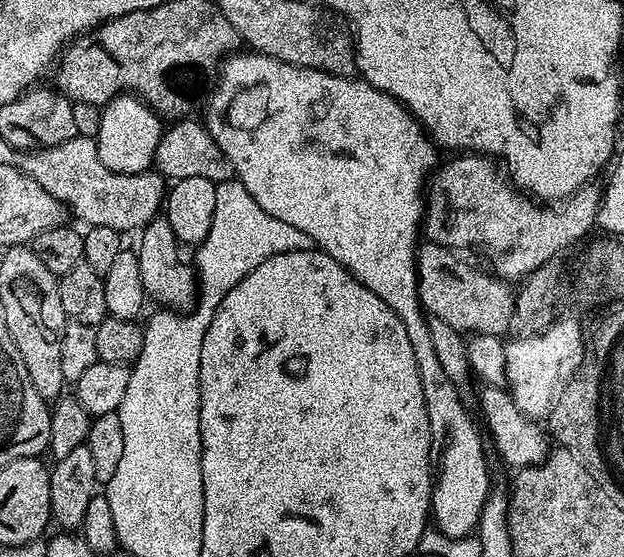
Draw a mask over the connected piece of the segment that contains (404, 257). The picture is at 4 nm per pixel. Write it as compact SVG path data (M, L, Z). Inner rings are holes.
M231 53L225 56L221 61L220 70L217 72L216 78L218 77L219 83L218 88L214 91L214 111L218 114L218 120L209 124L212 137L216 141L216 145L222 147L222 152L226 154L226 160L234 166L234 174L238 182L245 185L248 193L252 193L252 197L256 197L260 206L270 211L272 217L280 217L280 221L284 221L296 229L301 229L303 233L308 233L308 237L312 237L317 250L325 251L326 254L331 255L341 267L351 271L365 287L372 289L372 293L376 293L376 297L380 297L380 301L384 301L388 305L388 309L392 309L392 313L396 313L396 317L404 325L404 329L408 333L408 341L412 341L412 353L416 357L416 365L420 373L420 385L424 389L424 405L428 409L428 425L430 426L432 444L432 490L430 492L432 519L437 530L443 531L453 539L463 539L466 535L473 535L486 504L486 498L489 497L492 490L490 467L486 464L486 451L482 448L484 435L476 419L476 424L474 424L469 409L462 404L462 395L458 392L461 391L459 384L448 381L448 373L444 373L444 368L441 367L440 361L436 357L436 345L432 345L432 333L428 333L428 315L427 312L423 311L422 303L418 300L416 252L420 246L420 224L424 219L424 176L435 170L436 164L439 162L437 155L439 152L422 124L398 100L388 93L377 91L372 84L361 78L329 75L327 71L317 71L311 67L297 67L291 63L274 59L271 55L242 54Z

